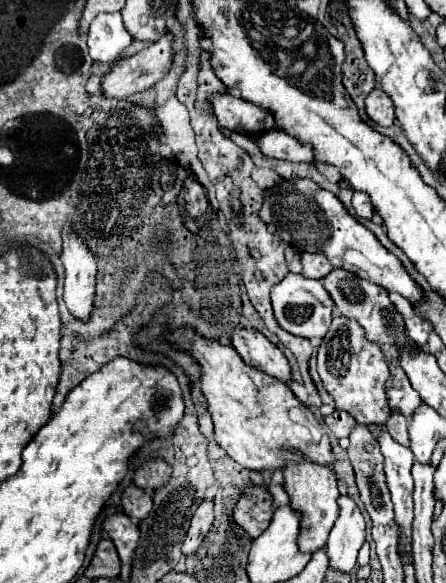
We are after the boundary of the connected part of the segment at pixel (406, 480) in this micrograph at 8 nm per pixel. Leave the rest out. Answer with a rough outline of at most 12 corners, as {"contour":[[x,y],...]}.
{"contour":[[384,429],[378,445],[398,525],[398,553],[412,563],[412,451]]}

